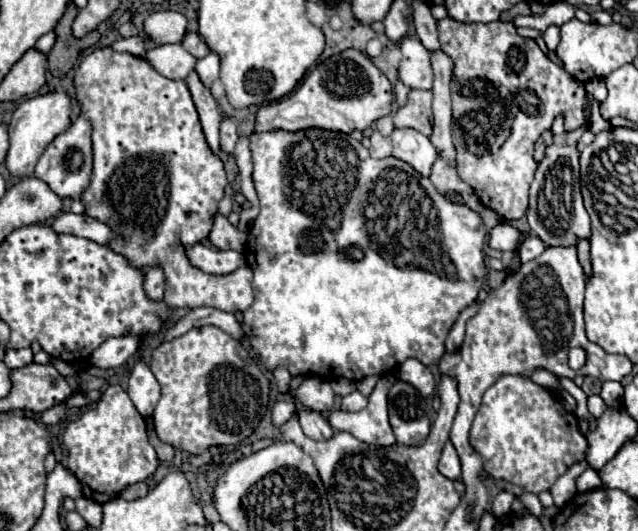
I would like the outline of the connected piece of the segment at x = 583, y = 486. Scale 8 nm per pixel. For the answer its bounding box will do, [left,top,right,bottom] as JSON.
[577,468,603,492]

